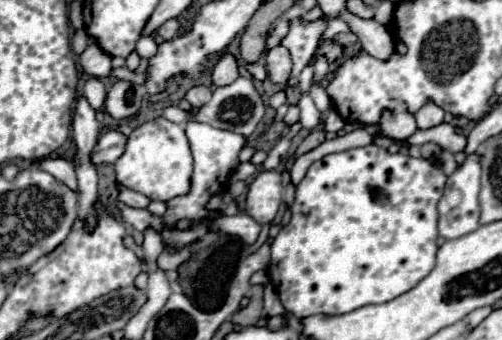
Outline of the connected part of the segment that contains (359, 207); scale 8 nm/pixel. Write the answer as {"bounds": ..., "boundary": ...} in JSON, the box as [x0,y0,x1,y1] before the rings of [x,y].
{"bounds":[269,145,445,319],"boundary":[[[365,145],[357,149],[349,149],[343,153],[331,153],[323,159],[315,161],[309,169],[303,181],[297,185],[297,199],[291,207],[291,221],[281,229],[281,233],[271,243],[271,265],[269,265],[269,279],[273,287],[279,293],[279,299],[285,307],[285,311],[297,319],[305,319],[311,315],[343,315],[349,311],[355,311],[363,305],[371,303],[385,303],[401,293],[413,289],[435,265],[435,253],[437,253],[437,201],[441,199],[443,187],[445,187],[445,173],[441,167],[429,159],[415,159],[405,153],[389,153],[383,147],[377,145]]]}

